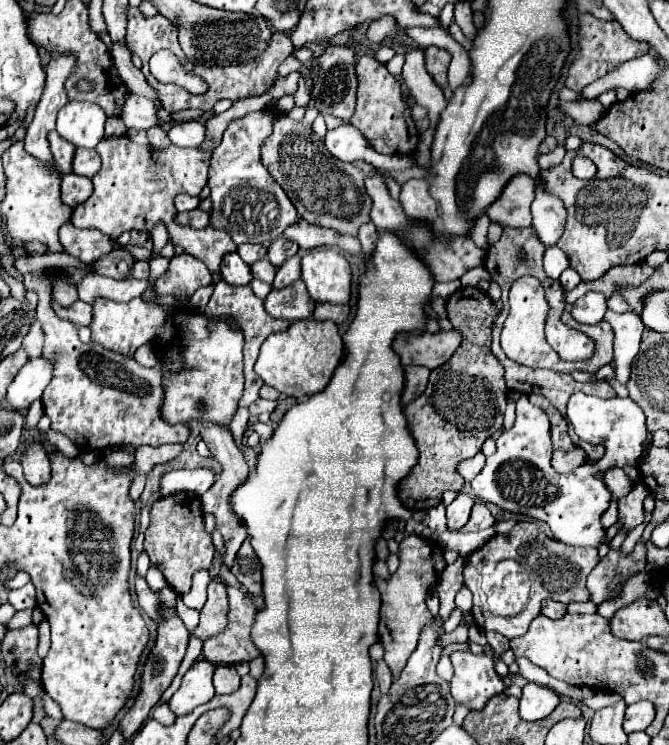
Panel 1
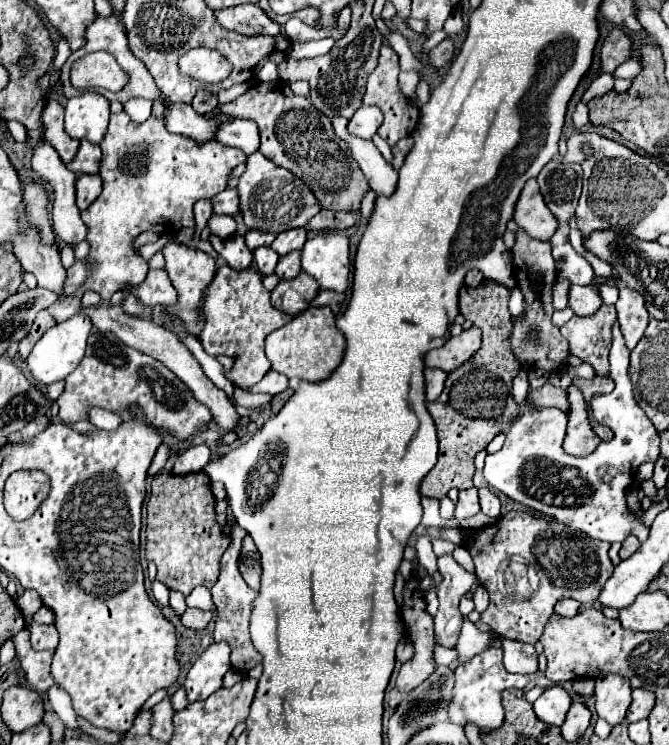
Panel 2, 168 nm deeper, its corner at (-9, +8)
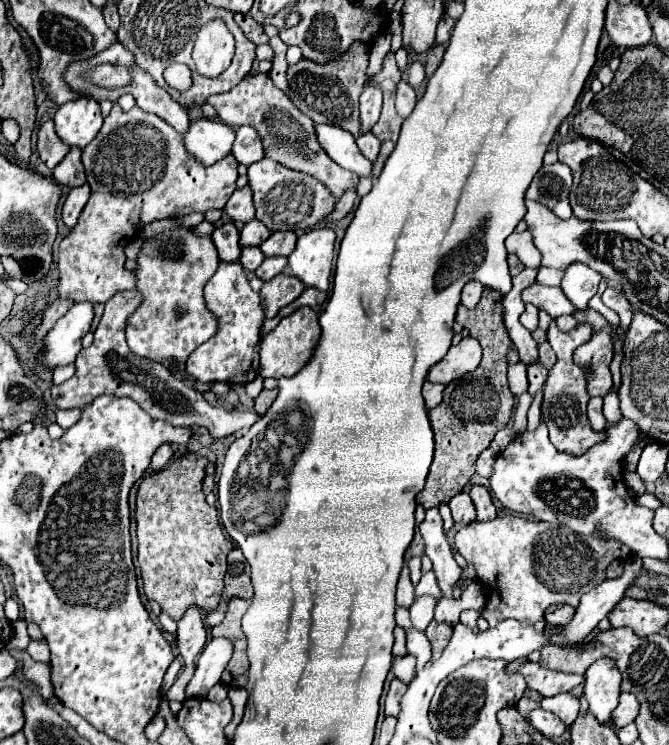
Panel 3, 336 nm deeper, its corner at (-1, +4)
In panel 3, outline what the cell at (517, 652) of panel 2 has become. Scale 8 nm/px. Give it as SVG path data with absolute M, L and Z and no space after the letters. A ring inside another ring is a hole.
M517 658L507 664L509 674L523 674L527 680L527 686L531 690L537 690L541 696L555 696L561 692L571 692L579 684L583 684L583 676L579 674L565 674L565 672L553 672L545 670L539 664L529 662L527 658Z

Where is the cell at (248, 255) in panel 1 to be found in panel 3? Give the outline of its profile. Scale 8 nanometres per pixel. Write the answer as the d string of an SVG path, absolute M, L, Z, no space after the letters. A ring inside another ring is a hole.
M251 220L241 230L241 246L261 246L271 236L271 230L265 224L259 224L259 220Z

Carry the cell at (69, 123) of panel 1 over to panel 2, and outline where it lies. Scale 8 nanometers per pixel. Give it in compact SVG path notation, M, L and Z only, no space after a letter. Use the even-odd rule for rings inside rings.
M85 92L67 100L65 132L77 140L99 144L109 124L109 102L95 92Z

